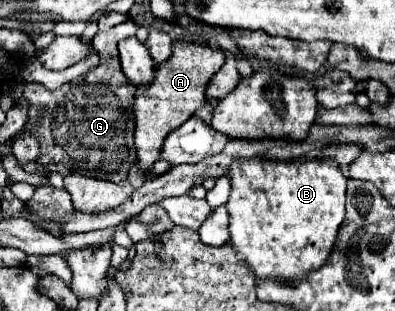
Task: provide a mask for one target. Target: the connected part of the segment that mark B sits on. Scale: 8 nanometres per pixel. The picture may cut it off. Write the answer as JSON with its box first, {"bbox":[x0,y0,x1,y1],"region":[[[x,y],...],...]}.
{"bbox":[227,158,347,280],"region":[[[241,158],[227,170],[231,196],[227,200],[231,244],[257,278],[299,280],[327,262],[337,230],[345,218],[347,176],[333,158],[283,162]]]}

